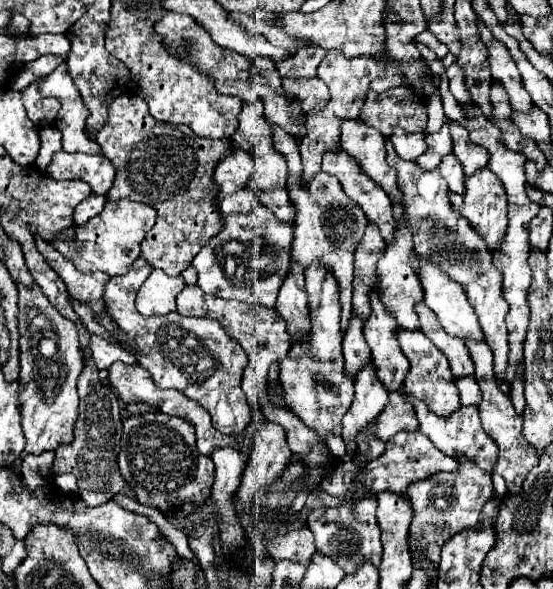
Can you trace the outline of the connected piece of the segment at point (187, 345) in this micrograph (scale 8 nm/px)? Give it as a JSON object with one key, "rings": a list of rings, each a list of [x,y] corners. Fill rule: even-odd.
{"rings":[[[137,258],[131,266],[129,266],[129,270],[127,270],[127,274],[123,274],[123,276],[115,276],[115,278],[111,278],[109,280],[109,284],[105,286],[105,306],[107,306],[107,312],[109,312],[109,316],[113,318],[113,322],[121,328],[121,332],[125,332],[129,338],[133,338],[135,340],[135,344],[137,344],[137,348],[143,352],[143,354],[137,354],[137,352],[133,352],[135,356],[137,356],[137,362],[143,366],[143,368],[147,368],[149,370],[149,374],[151,374],[151,378],[155,380],[155,384],[157,386],[161,386],[161,388],[175,388],[175,390],[179,390],[179,392],[183,392],[187,398],[191,398],[191,400],[195,400],[195,402],[199,402],[209,414],[211,414],[211,420],[213,420],[213,428],[217,428],[219,432],[223,432],[223,434],[227,434],[227,436],[237,436],[239,432],[243,432],[245,428],[247,428],[247,424],[251,422],[251,416],[253,416],[253,412],[251,412],[251,406],[249,406],[249,400],[247,400],[247,396],[245,396],[245,392],[243,392],[243,388],[241,388],[241,378],[243,378],[243,368],[245,368],[245,364],[247,364],[247,356],[243,358],[243,348],[237,344],[237,342],[233,342],[231,338],[227,338],[227,332],[223,330],[223,326],[217,322],[217,320],[209,320],[209,318],[185,318],[185,316],[181,316],[181,314],[177,314],[177,312],[171,312],[171,314],[167,314],[167,316],[163,316],[163,318],[143,318],[139,312],[137,312],[137,308],[135,308],[135,294],[137,294],[137,290],[141,288],[141,284],[145,282],[145,278],[151,274],[151,266],[145,262],[145,258]]]}

